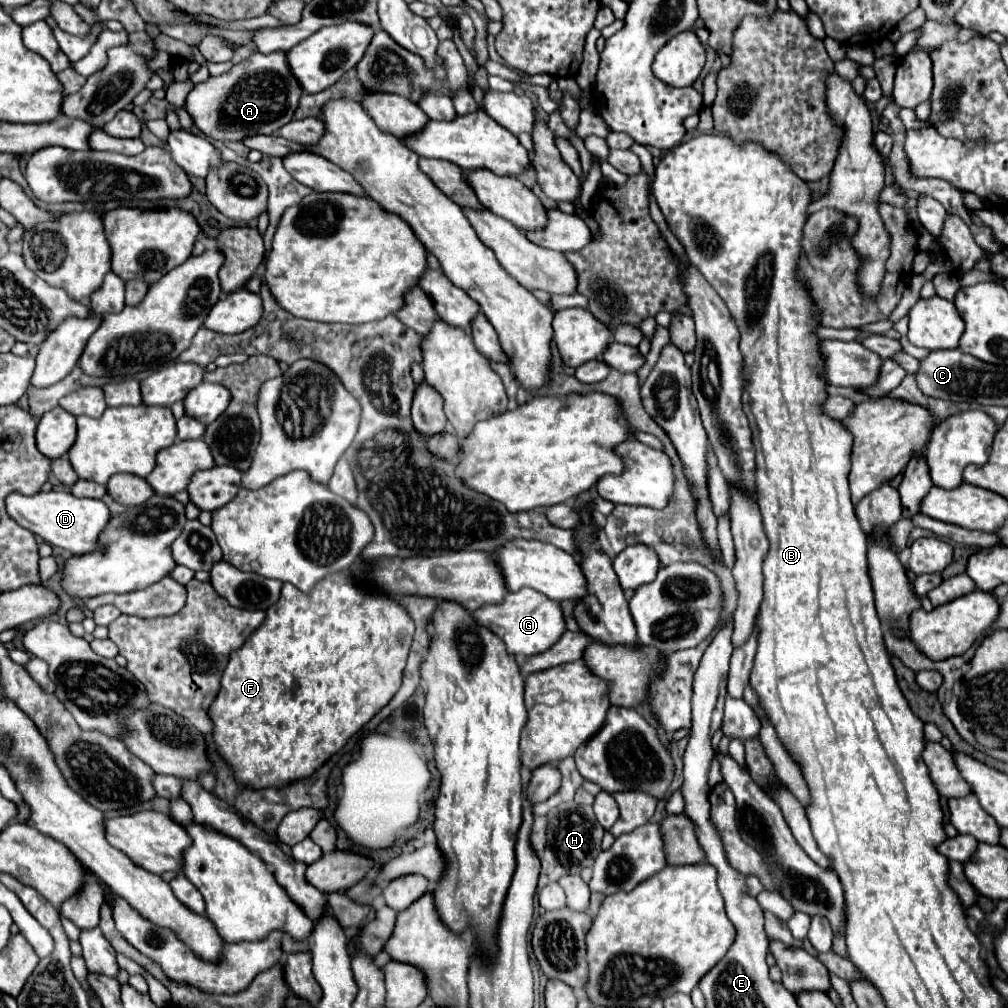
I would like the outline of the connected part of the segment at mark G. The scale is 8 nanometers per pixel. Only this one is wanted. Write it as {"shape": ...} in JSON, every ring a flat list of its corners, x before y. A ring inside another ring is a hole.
{"shape":[[522,588,520,592,508,594,508,596,504,596,504,600,500,604,490,604,488,608,478,608,472,614,472,618,476,620,476,624,486,626,498,638,502,638,508,654,512,654,512,656,542,654,550,646,554,646,566,630,560,604,532,588]]}

